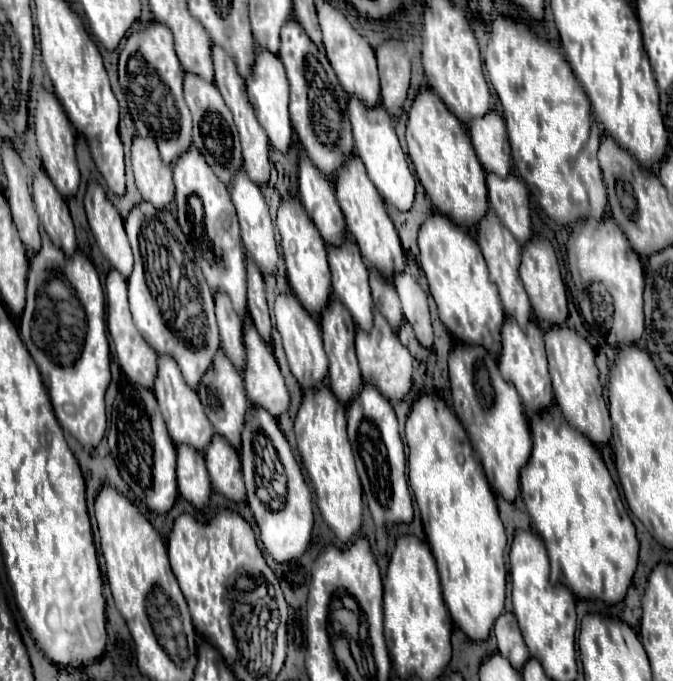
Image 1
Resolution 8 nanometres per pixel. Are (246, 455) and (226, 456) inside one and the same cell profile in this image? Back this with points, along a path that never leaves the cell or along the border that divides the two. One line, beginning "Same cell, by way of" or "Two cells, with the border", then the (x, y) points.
Two cells, with the border (238, 452), (239, 457), (241, 459), (242, 475), (246, 489), (245, 502)

